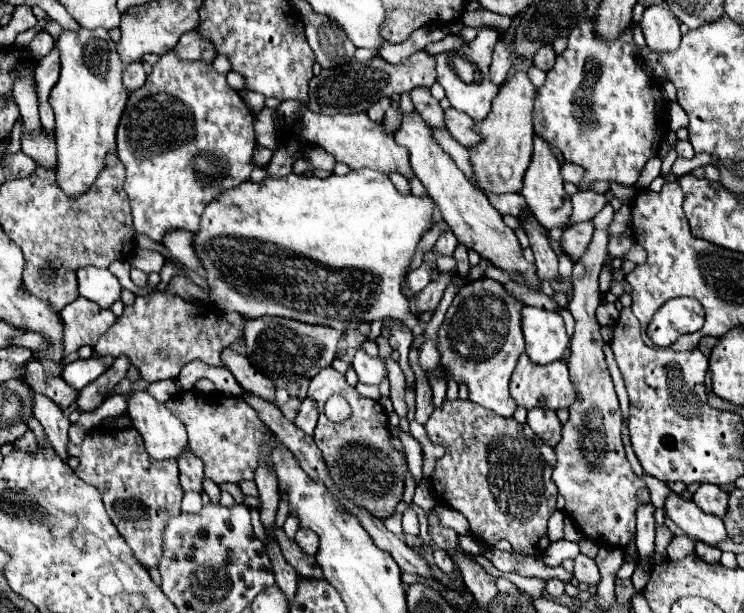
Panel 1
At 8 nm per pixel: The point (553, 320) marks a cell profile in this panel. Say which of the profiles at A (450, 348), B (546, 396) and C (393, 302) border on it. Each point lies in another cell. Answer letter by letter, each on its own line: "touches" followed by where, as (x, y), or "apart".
A: touches (521, 329)
B: touches (540, 363)
C: apart

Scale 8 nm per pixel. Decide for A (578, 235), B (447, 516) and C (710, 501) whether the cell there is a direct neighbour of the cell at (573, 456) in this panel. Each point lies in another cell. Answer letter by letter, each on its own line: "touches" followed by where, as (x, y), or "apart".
A: touches (588, 242)
B: apart
C: apart

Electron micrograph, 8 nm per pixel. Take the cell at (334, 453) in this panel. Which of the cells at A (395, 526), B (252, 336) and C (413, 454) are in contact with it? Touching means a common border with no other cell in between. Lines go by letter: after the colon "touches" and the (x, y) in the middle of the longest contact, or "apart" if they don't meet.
A: touches (395, 511)
B: touches (320, 370)
C: touches (406, 460)

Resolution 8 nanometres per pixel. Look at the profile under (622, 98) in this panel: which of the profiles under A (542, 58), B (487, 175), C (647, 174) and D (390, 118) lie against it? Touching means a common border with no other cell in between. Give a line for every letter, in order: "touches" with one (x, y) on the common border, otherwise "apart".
A: touches (553, 64)
B: touches (532, 111)
C: touches (643, 166)
D: apart

